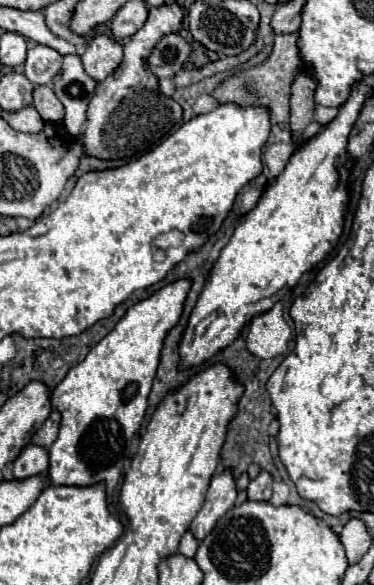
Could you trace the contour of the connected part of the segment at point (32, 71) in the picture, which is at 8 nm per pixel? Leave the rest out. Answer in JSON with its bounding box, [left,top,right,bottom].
[24,43,62,85]

